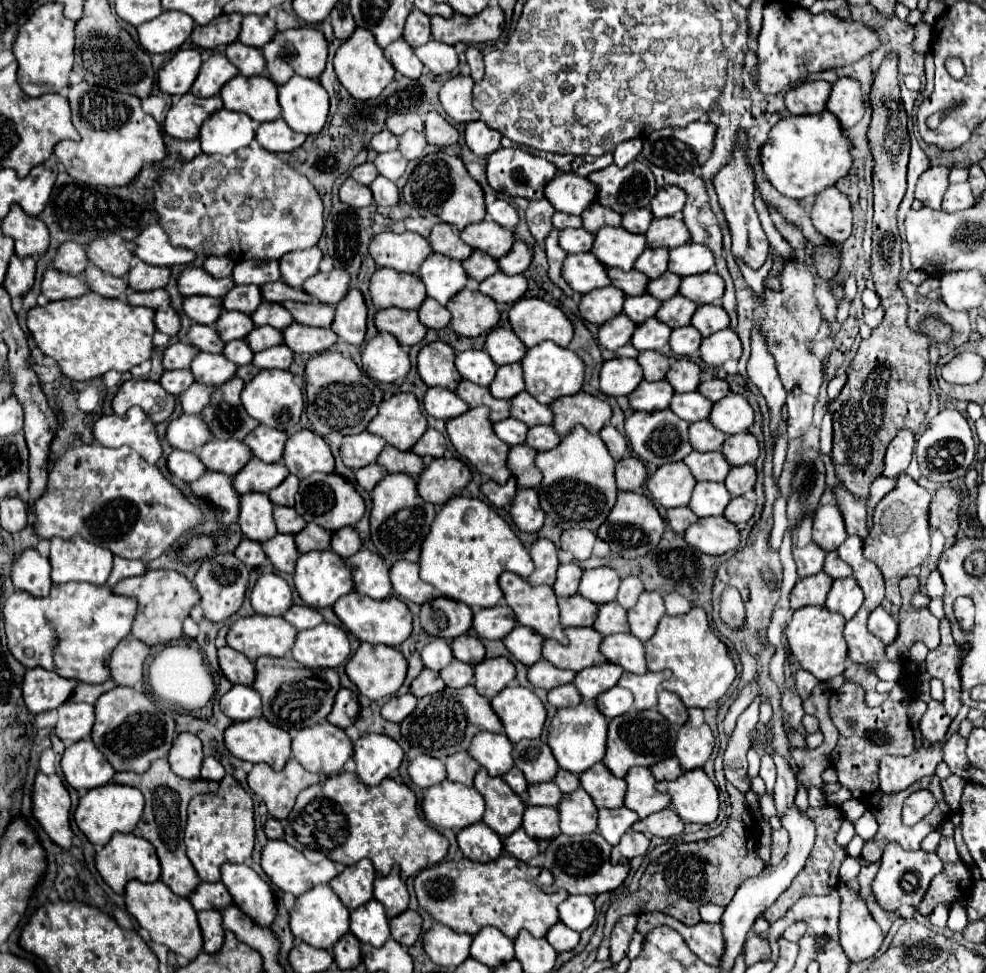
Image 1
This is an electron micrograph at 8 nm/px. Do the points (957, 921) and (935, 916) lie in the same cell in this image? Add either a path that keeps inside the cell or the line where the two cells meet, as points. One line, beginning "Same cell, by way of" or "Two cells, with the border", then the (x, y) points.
Two cells, with the border (947, 927), (948, 913), (950, 912), (950, 907)

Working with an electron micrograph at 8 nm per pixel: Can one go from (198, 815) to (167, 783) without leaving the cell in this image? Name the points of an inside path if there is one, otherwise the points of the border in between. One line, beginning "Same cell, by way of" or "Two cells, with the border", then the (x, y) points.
Two cells, with the border (202, 881), (187, 856), (184, 843), (184, 829), (191, 800), (202, 793), (216, 792), (219, 789), (219, 783)

